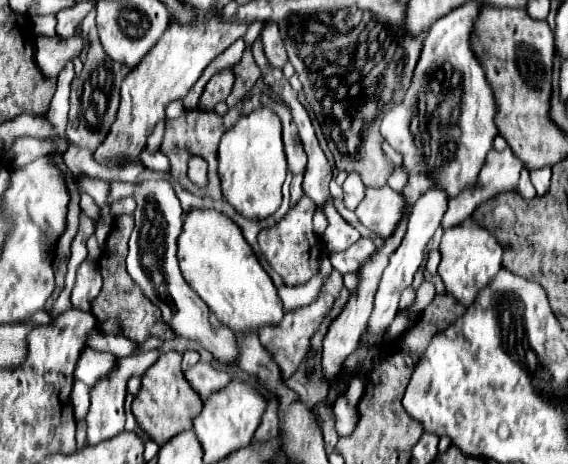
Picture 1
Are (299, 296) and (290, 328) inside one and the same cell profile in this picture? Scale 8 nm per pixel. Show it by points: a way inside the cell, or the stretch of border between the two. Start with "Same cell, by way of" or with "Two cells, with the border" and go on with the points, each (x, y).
Two cells, with the border (285, 312), (306, 307), (315, 302), (323, 290), (325, 281), (334, 270)

